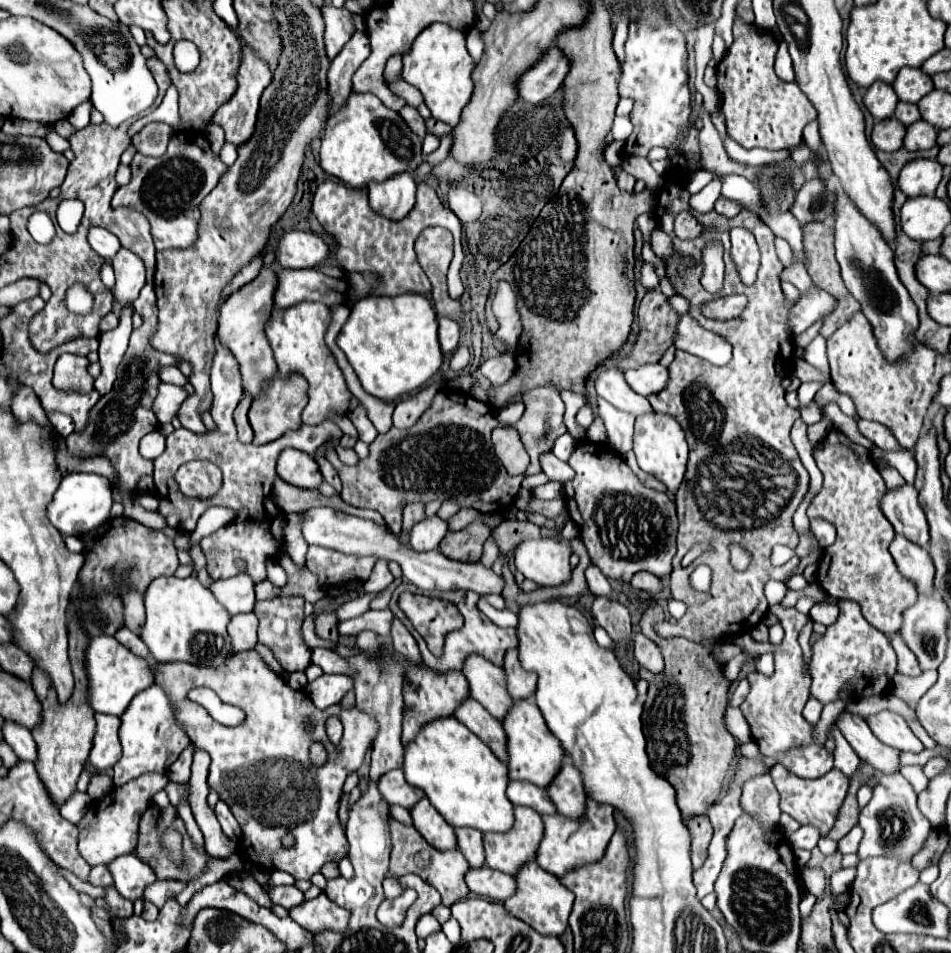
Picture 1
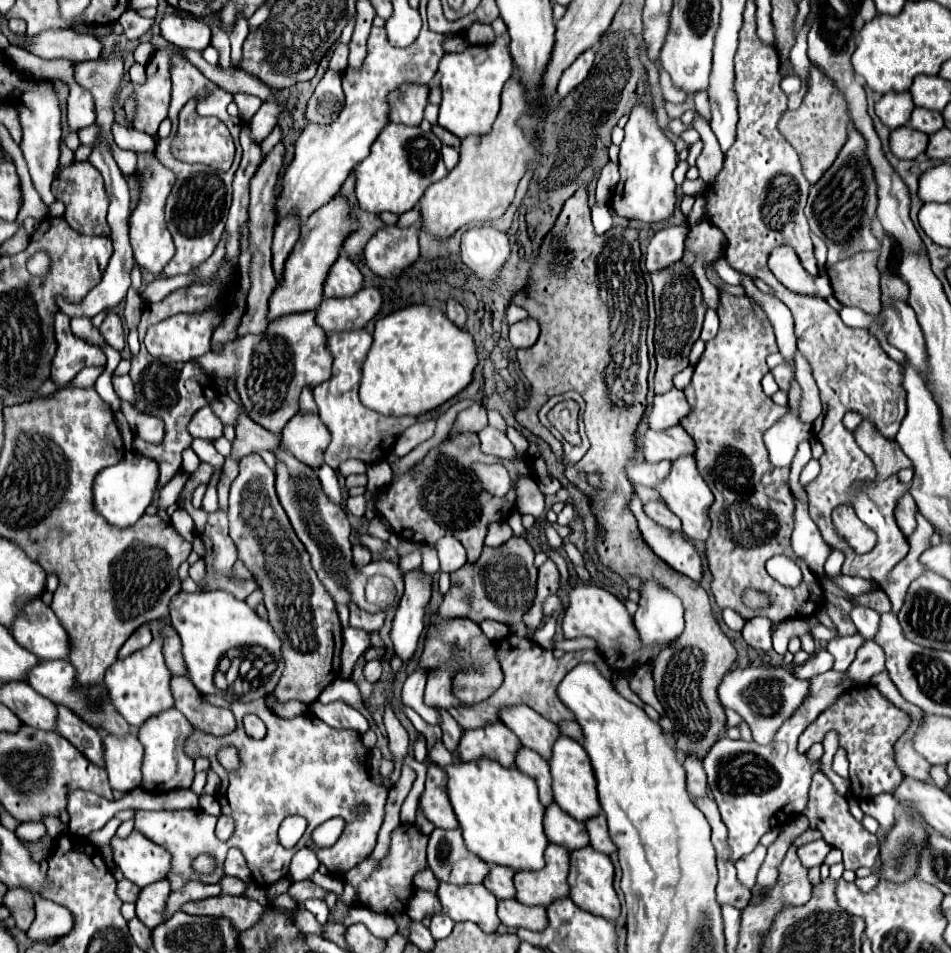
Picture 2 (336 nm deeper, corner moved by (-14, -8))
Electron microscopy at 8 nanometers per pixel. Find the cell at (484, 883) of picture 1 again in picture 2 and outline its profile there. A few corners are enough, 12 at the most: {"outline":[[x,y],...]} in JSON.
{"outline":[[500,900],[498,918],[508,928],[540,932],[546,908]]}

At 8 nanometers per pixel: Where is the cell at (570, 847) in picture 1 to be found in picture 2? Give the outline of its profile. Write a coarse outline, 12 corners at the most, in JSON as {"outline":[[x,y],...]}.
{"outline":[[592,846],[570,854],[572,902],[618,920],[610,856]]}

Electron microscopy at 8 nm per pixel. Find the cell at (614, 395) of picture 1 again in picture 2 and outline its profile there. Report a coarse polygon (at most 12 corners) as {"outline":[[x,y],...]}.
{"outline":[[682,426],[648,430],[642,450],[648,462],[676,460],[696,452]]}

